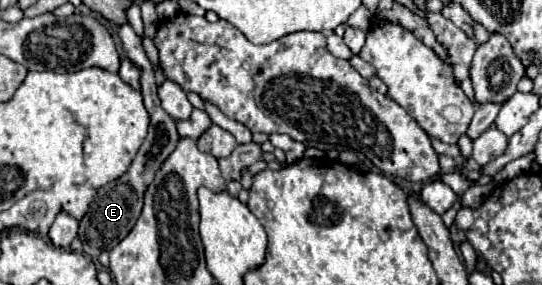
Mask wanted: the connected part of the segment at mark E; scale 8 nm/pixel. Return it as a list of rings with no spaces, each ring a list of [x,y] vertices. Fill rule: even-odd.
[[[129,24],[119,28],[119,38],[123,42],[123,50],[125,54],[141,68],[141,92],[143,92],[143,100],[145,100],[145,108],[151,116],[151,124],[149,124],[149,132],[147,138],[143,140],[137,156],[133,158],[129,170],[115,182],[99,188],[97,196],[91,202],[89,212],[83,216],[81,226],[79,226],[79,238],[83,242],[83,252],[91,258],[97,258],[103,250],[113,250],[135,226],[139,214],[141,214],[141,206],[143,206],[143,196],[147,186],[155,180],[155,174],[161,170],[163,162],[173,154],[177,142],[179,142],[179,134],[177,134],[177,126],[175,120],[171,120],[171,116],[167,116],[167,112],[163,112],[159,96],[157,96],[157,82],[155,82],[155,70],[153,64],[149,62],[143,46],[141,46],[141,38],[133,32],[133,28]]]

